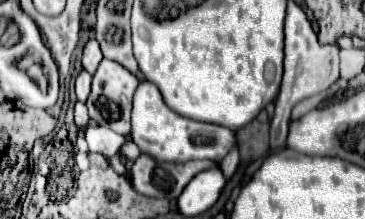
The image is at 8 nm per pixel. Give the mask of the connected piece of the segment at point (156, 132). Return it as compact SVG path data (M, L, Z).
M143 80L139 84L135 98L133 98L131 140L139 146L139 150L143 154L153 156L153 152L157 152L157 156L153 156L153 158L157 158L159 162L177 162L177 164L189 162L189 160L203 160L203 158L219 162L227 156L227 152L233 146L237 146L237 134L233 134L229 128L191 120L191 118L175 114L163 102L159 88L147 80Z

